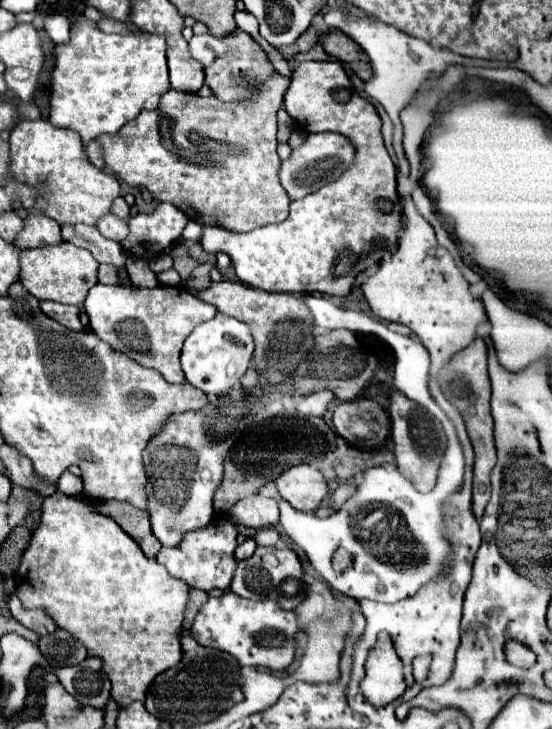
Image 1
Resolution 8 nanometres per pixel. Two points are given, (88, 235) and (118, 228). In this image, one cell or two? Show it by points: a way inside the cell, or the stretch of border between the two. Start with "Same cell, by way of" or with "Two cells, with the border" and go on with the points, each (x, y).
Two cells, with the border (95, 226), (98, 227), (101, 235), (104, 235), (107, 239), (112, 239), (113, 241), (121, 243)

